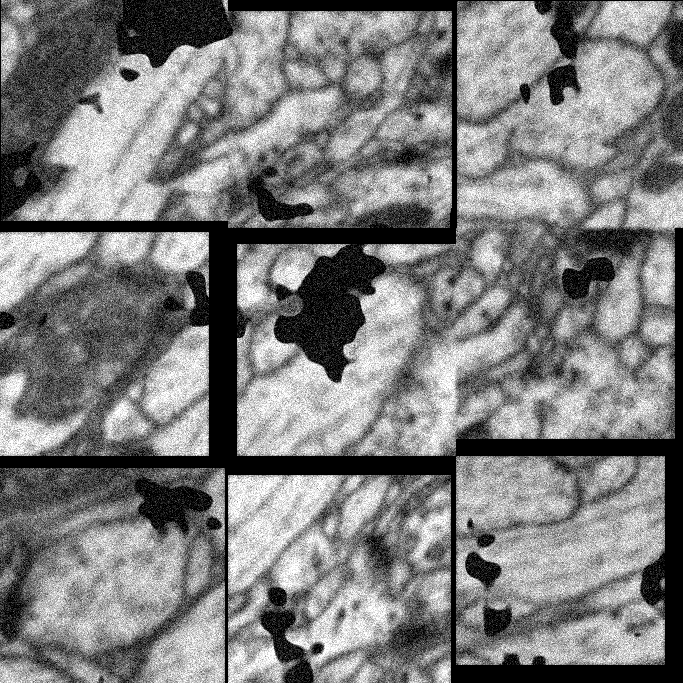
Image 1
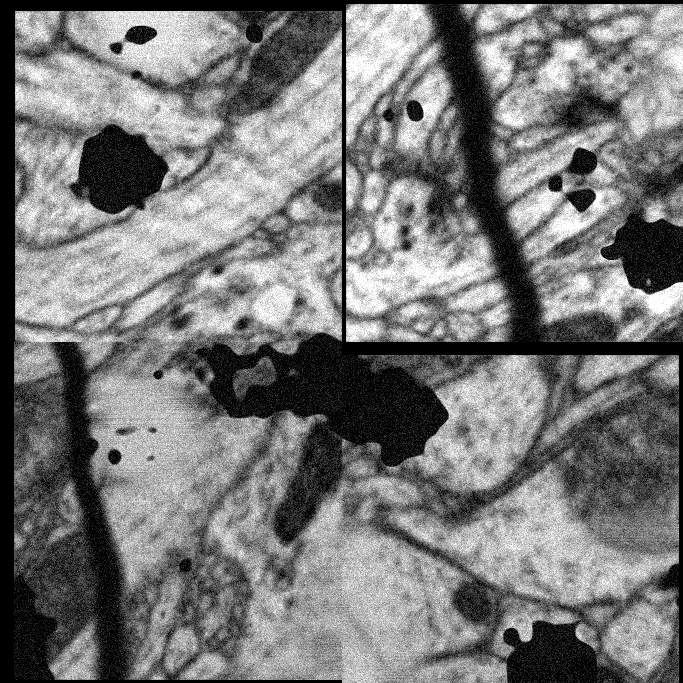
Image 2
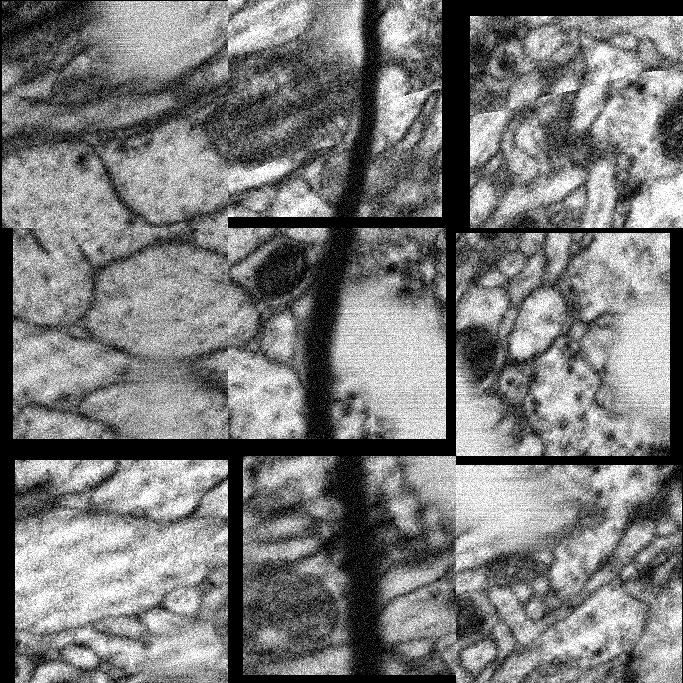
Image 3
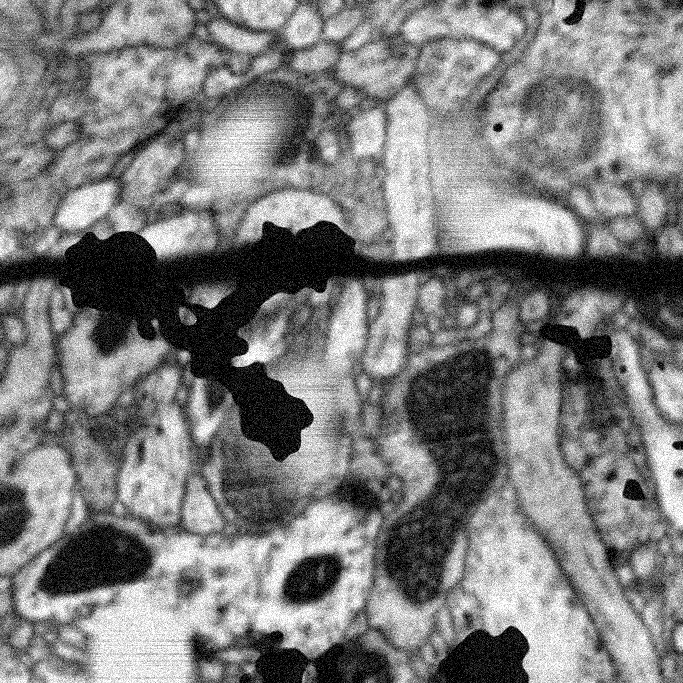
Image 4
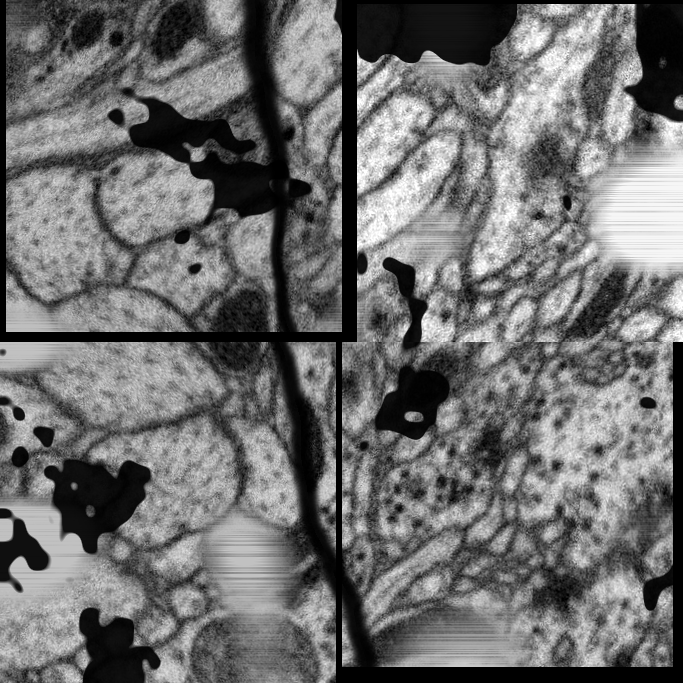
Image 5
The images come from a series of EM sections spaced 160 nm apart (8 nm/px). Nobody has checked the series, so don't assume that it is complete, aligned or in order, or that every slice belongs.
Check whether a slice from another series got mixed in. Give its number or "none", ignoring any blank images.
4

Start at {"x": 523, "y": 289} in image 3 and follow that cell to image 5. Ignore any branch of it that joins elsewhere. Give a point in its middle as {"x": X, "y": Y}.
{"x": 519, "y": 321}

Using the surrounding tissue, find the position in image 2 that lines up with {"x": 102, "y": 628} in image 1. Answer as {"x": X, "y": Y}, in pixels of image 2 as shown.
{"x": 461, "y": 487}

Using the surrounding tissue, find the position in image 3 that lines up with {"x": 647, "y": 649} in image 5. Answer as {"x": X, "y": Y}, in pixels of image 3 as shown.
{"x": 634, "y": 649}

